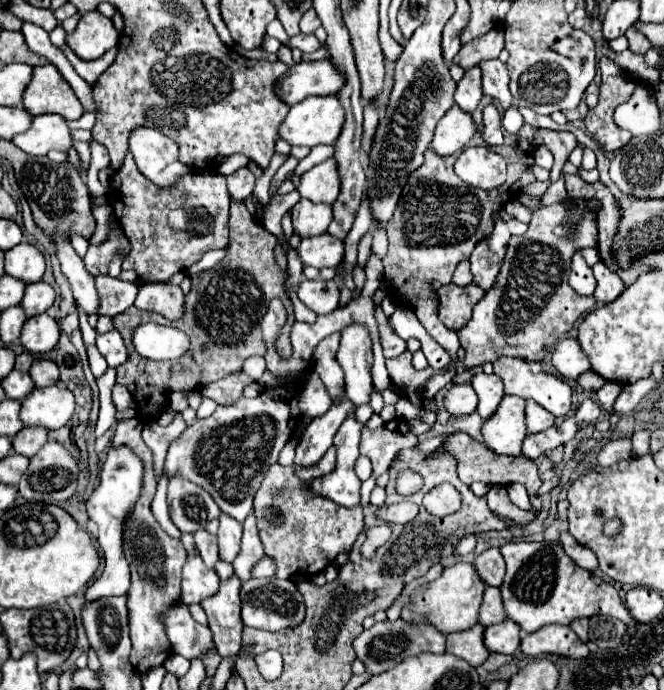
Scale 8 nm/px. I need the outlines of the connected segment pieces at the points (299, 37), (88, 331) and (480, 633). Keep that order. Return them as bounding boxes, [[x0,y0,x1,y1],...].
[[286,34,320,54],[80,312,96,346],[446,624,488,668]]

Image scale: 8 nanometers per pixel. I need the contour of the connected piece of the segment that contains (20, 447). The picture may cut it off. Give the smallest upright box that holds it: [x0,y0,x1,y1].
[12,426,48,458]

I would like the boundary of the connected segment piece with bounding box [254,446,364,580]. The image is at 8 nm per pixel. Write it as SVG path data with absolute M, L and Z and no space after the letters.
M334 446L328 448L324 458L310 468L302 468L296 464L292 466L274 464L268 470L260 490L256 492L254 516L258 522L260 540L264 544L266 556L276 562L276 578L280 580L290 578L294 574L314 576L318 572L324 572L324 568L330 566L340 552L350 552L358 534L364 530L362 506L344 508L340 504L314 496L312 492L306 492L302 488L304 482L330 474L334 466L336 466Z

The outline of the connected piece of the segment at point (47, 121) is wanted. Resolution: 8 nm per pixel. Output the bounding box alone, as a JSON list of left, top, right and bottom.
[12,114,72,156]

